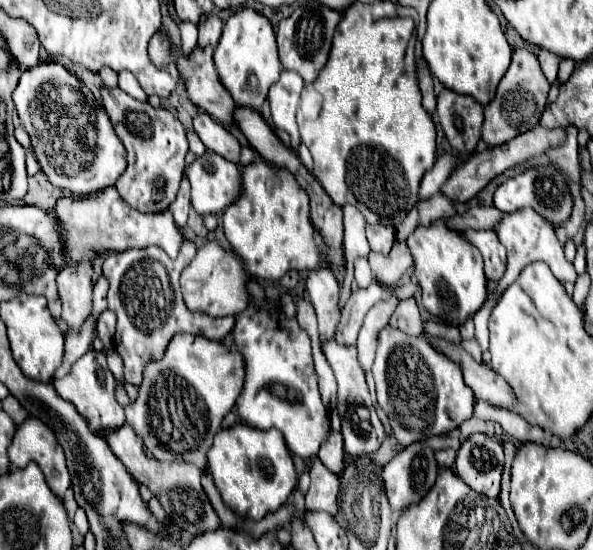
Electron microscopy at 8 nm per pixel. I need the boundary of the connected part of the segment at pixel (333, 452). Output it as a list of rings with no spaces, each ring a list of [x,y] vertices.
[[[333,430],[329,434],[329,438],[325,440],[325,444],[319,450],[319,460],[325,464],[327,470],[331,472],[343,472],[345,468],[345,452],[343,452],[343,438],[339,430]]]

